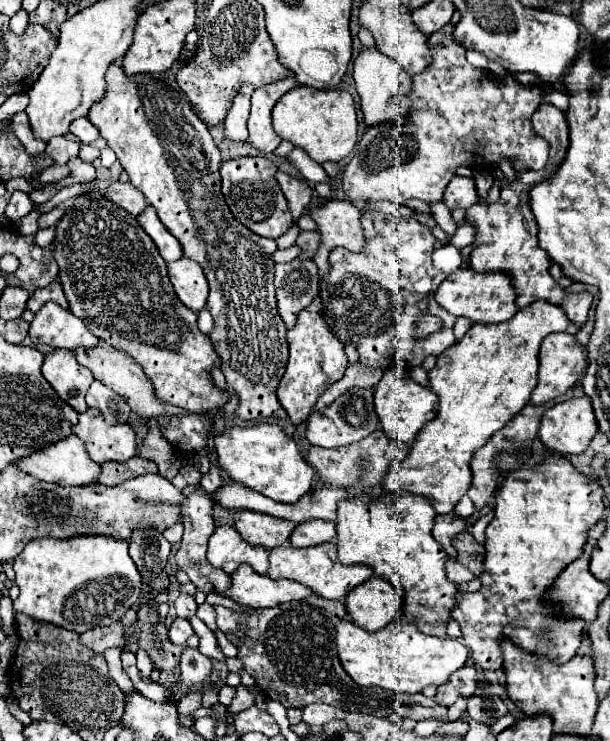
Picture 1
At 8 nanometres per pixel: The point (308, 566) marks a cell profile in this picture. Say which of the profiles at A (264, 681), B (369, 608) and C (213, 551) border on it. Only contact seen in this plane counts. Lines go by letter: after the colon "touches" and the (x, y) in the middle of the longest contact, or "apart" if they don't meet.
A: touches (326, 598)
B: touches (356, 586)
C: touches (268, 562)

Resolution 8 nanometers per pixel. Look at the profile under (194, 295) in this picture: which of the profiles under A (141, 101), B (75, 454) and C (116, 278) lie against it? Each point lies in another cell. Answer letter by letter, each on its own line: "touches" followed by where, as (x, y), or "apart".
A: touches (204, 275)
B: apart
C: touches (175, 293)

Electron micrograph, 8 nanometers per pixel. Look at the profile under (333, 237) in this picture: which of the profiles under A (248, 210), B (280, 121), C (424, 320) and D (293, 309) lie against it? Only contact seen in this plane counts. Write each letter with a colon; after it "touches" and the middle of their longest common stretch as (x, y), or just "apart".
A: apart
B: apart
C: apart
D: touches (317, 268)

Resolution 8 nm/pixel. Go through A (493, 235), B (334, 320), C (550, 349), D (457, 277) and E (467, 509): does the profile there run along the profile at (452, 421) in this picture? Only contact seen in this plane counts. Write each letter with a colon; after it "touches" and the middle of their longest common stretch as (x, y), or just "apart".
A: touches (553, 304)
B: touches (447, 349)
C: touches (538, 360)
D: touches (496, 323)
E: touches (458, 501)

